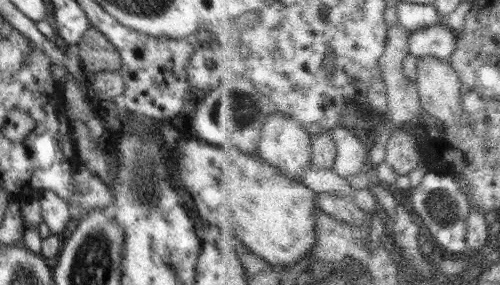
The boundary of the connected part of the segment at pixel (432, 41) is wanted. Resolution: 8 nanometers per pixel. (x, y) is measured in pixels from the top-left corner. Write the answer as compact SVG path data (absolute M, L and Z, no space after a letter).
M446 24L432 25L416 31L411 36L411 52L417 57L437 56L449 60L456 52L459 36Z

